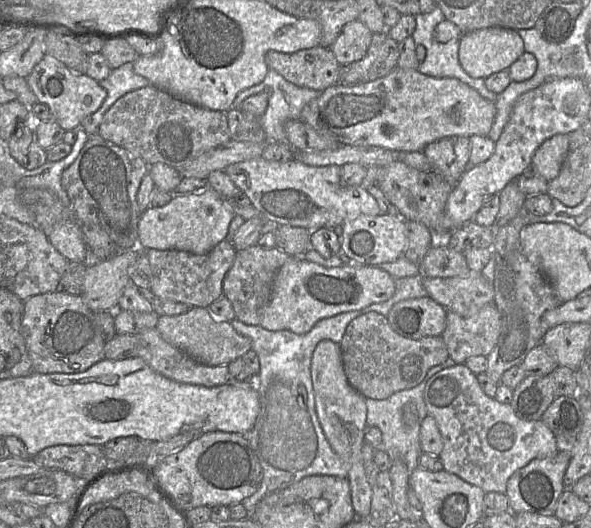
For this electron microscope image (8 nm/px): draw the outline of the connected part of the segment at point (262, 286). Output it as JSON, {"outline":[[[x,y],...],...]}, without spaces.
{"outline":[[[264,229],[255,245],[236,252],[234,263],[224,278],[223,295],[232,303],[236,318],[247,325],[260,325],[263,310],[271,297],[275,275],[291,257],[275,246],[274,231]]]}

